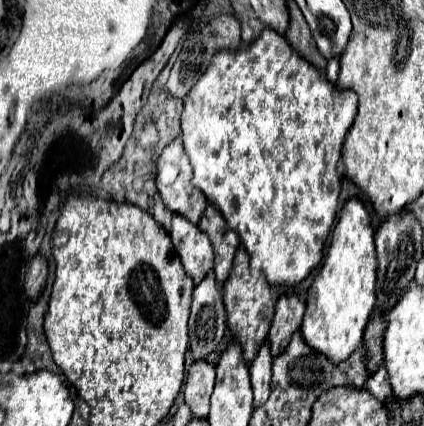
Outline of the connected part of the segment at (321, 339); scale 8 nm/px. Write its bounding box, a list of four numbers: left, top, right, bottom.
[302,198,376,362]

